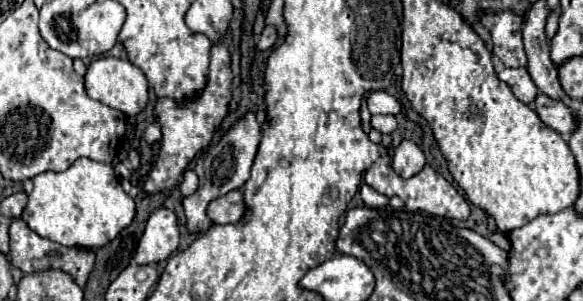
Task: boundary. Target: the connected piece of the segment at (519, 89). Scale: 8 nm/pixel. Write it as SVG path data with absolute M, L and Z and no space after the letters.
M516 67L516 69L504 69L502 73L498 73L498 77L510 85L512 93L516 95L518 101L522 103L532 103L532 99L536 99L538 95L538 87L532 83L532 77L528 75L526 67Z

